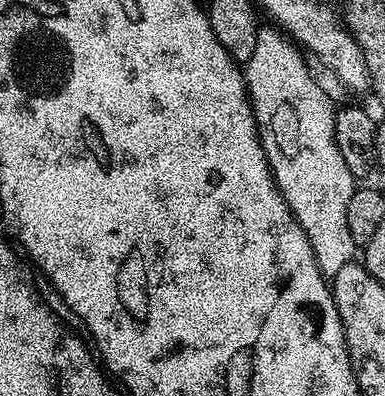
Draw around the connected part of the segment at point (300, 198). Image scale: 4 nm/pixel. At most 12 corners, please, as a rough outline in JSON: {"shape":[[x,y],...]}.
{"shape":[[260,27],[247,94],[279,193],[330,278],[357,178],[299,45]]}

